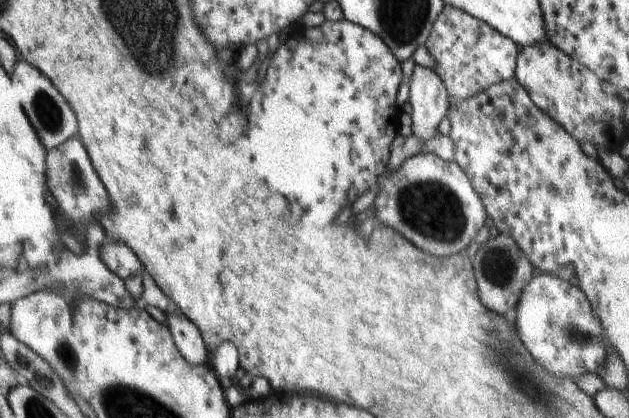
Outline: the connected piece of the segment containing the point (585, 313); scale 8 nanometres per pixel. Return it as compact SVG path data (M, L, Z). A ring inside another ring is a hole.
M538 270L530 279L527 287L522 289L522 295L518 299L514 315L518 317L516 327L518 327L518 333L520 333L524 347L536 359L536 363L540 363L548 373L564 375L573 381L586 373L600 375L604 361L608 357L606 347L612 347L612 345L602 337L602 323L594 315L593 307L582 289L572 286L568 281L558 277L554 270Z

